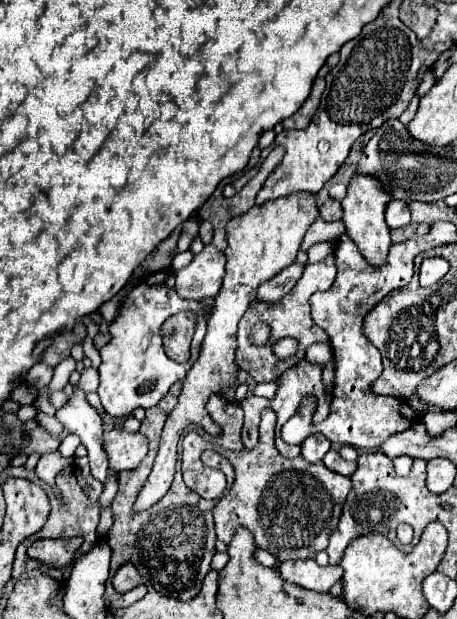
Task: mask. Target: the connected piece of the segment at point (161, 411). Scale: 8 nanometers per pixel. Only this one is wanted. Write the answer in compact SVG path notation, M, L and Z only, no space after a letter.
M180 382L174 384L168 390L168 394L158 402L158 406L152 406L146 410L146 418L142 420L140 432L148 438L150 450L136 470L118 474L118 494L112 502L114 524L108 530L108 546L112 550L110 572L114 572L122 562L132 562L142 576L148 576L148 584L152 584L158 590L160 588L162 590L200 590L204 576L210 572L210 560L216 554L214 506L218 504L218 500L198 498L198 494L194 494L186 486L181 471L182 461L177 461L175 480L168 494L158 504L154 504L150 510L144 510L144 512L132 510L136 496L142 490L144 480L148 478L148 468L152 468L152 458L156 456L160 432L168 418L168 410L172 410L178 404L180 388L182 388Z

